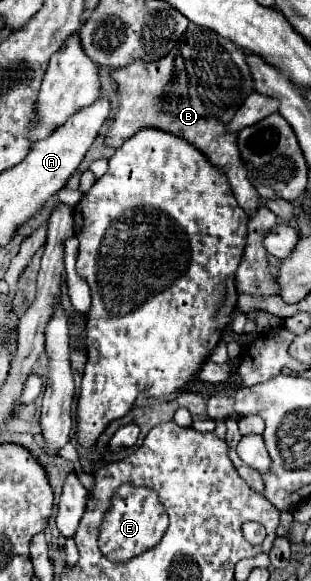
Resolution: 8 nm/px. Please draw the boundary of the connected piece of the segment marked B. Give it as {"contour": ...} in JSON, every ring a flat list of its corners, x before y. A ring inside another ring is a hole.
{"contour":[[189,23,183,37,159,61,135,61,123,69,111,71,111,81,119,91,119,109,113,125,105,131,105,147,119,149,125,139,133,137,139,129,153,127,165,133,175,133,195,145,211,165,223,169,233,189,237,203,253,215,259,207,259,195,247,179,247,169,237,151,237,135,227,133,225,127,255,91,253,77,247,65,247,55,233,41,219,37,211,29]]}

